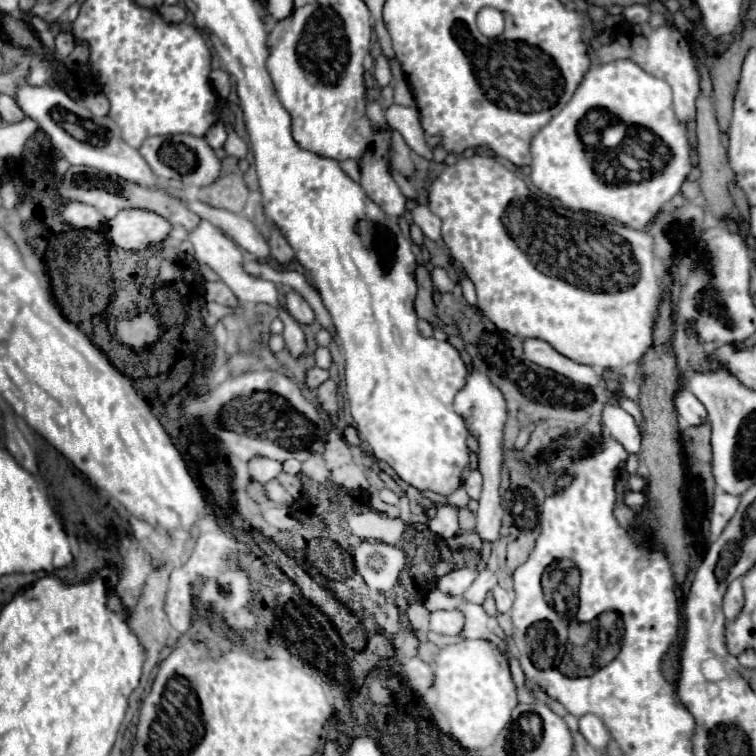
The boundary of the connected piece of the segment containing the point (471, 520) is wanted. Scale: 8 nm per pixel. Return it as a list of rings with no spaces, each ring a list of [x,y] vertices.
[[[469,508],[459,510],[459,526],[461,526],[461,530],[473,530],[475,528],[475,516],[473,516],[473,512],[469,512]]]

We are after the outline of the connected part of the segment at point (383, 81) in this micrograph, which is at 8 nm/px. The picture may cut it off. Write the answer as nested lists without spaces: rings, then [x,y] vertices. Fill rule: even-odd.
[[[381,54],[375,60],[375,80],[379,82],[379,86],[387,86],[389,78],[391,78],[391,74],[389,74],[389,60]]]

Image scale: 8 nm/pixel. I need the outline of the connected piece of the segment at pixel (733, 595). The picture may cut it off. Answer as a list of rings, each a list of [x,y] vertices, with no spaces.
[[[735,580],[729,584],[727,588],[727,596],[723,598],[723,612],[725,612],[725,618],[729,622],[733,622],[739,612],[743,610],[743,604],[745,604],[745,596],[743,596],[743,586],[741,586],[741,580]]]

